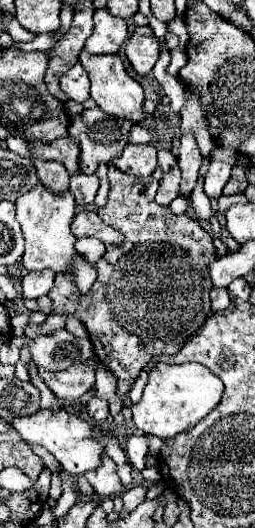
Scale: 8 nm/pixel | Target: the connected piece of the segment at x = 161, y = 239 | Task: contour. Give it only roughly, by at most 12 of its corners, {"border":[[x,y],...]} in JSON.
{"border":[[109,165],[97,215],[123,233],[55,313],[89,331],[125,399],[211,315],[211,235]]}

